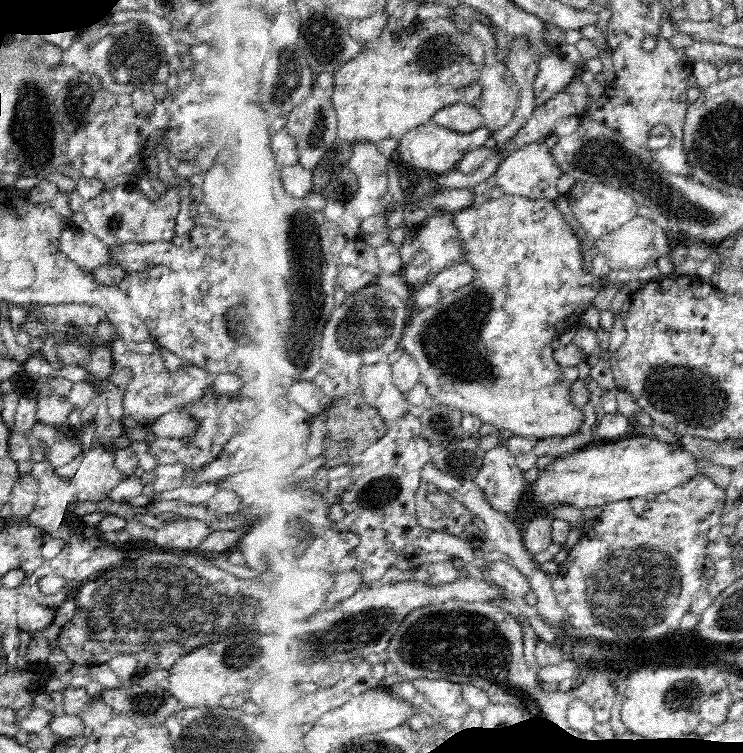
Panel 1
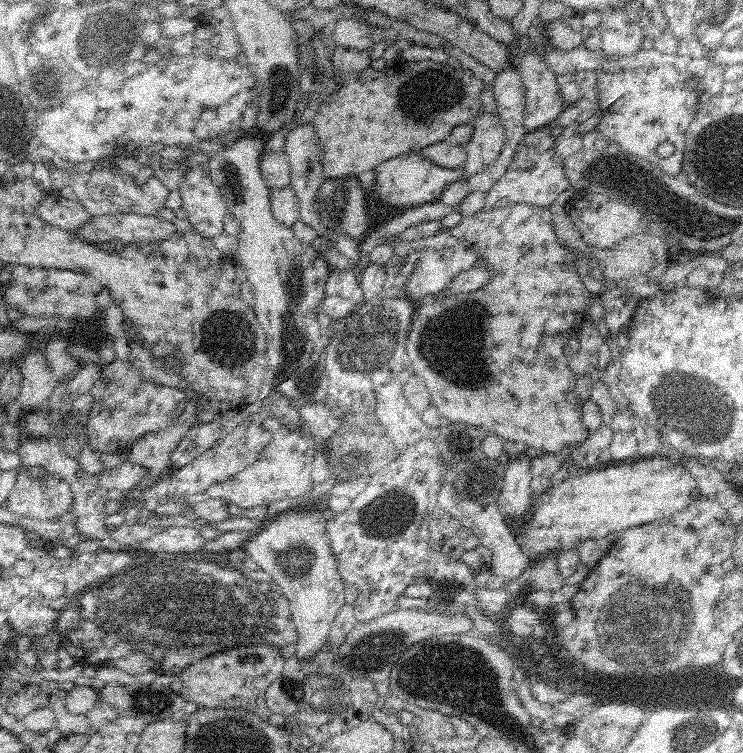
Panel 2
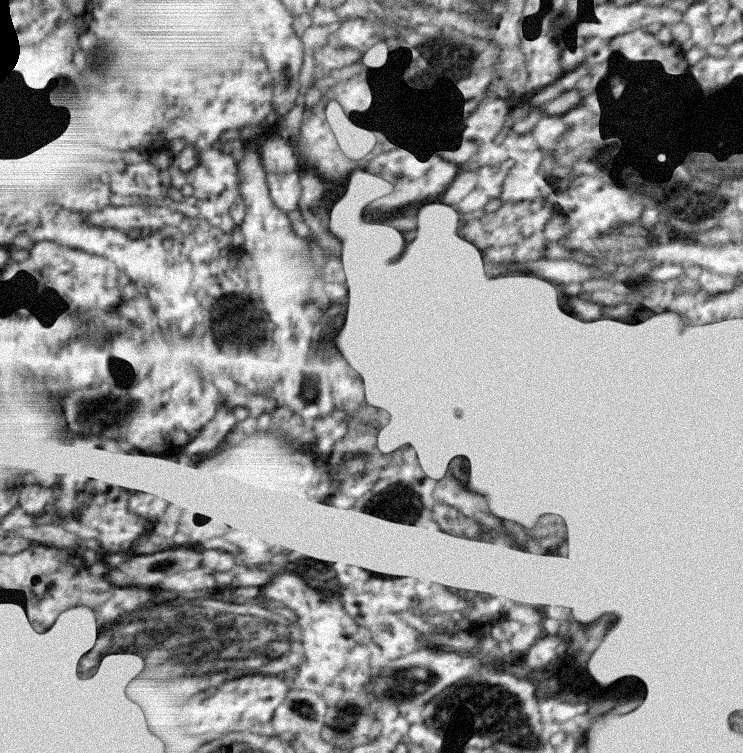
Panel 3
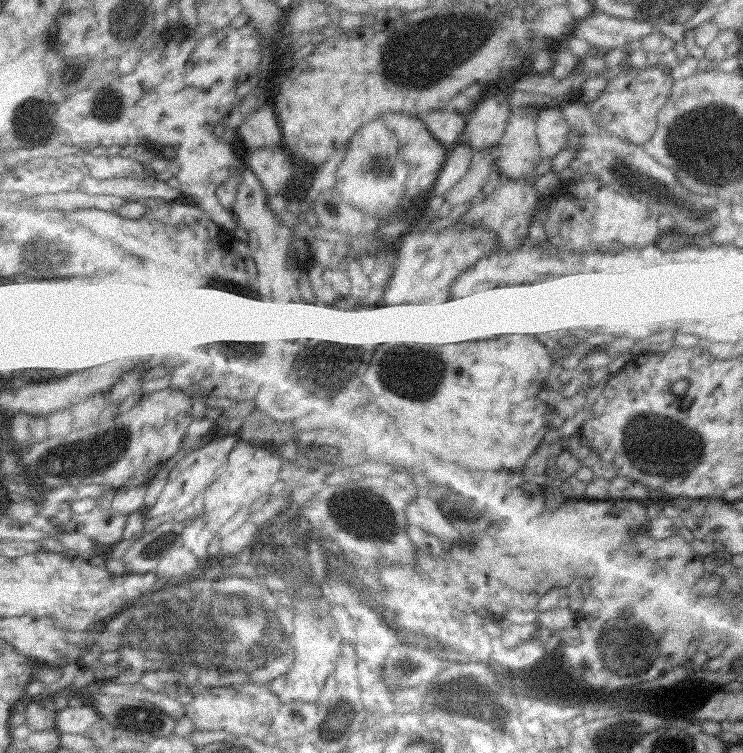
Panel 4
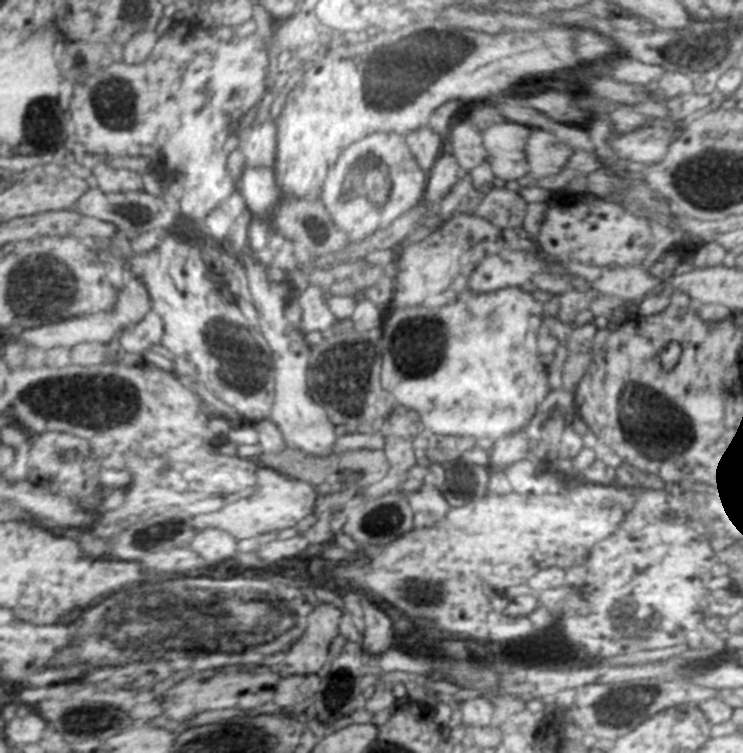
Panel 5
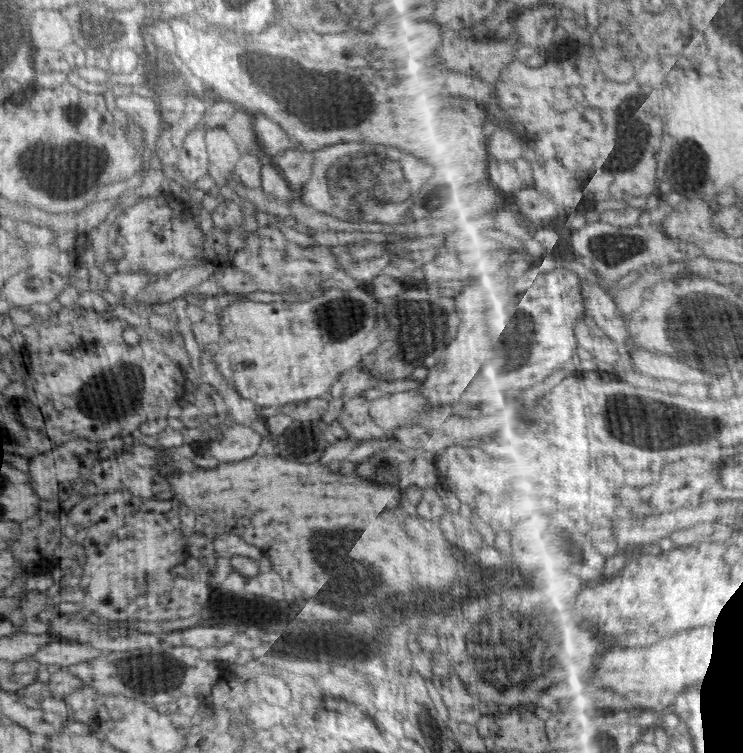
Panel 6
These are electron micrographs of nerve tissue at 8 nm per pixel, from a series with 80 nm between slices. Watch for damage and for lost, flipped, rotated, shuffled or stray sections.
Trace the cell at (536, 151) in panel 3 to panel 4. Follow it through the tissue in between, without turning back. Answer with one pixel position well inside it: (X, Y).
(519, 153)

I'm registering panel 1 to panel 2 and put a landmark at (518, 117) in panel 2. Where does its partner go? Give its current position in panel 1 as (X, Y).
(531, 80)

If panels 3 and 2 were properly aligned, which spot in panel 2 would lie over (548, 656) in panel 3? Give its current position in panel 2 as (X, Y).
(528, 634)

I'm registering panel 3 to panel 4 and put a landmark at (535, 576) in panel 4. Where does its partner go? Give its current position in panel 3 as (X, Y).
(547, 535)

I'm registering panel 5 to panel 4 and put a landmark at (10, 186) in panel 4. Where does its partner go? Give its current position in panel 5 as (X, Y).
(21, 203)

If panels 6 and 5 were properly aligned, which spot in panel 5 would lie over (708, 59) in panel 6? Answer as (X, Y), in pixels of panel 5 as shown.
(22, 20)

